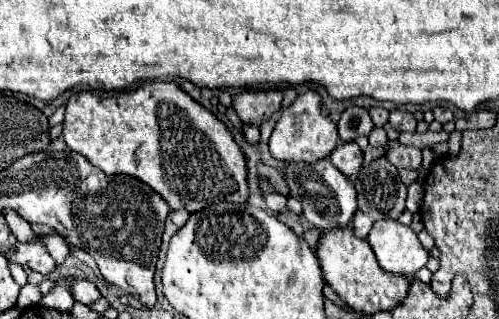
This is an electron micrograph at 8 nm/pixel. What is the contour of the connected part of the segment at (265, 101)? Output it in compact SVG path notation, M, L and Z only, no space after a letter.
M265 90L265 92L241 92L233 96L233 108L243 124L255 124L269 120L283 102L283 90Z

